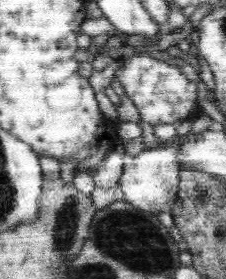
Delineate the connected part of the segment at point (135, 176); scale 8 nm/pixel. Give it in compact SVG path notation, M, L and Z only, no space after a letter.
M181 144L164 145L143 150L138 156L127 159L123 173L119 180L124 200L136 208L152 213L169 212L176 202L180 172L182 170L178 161Z

